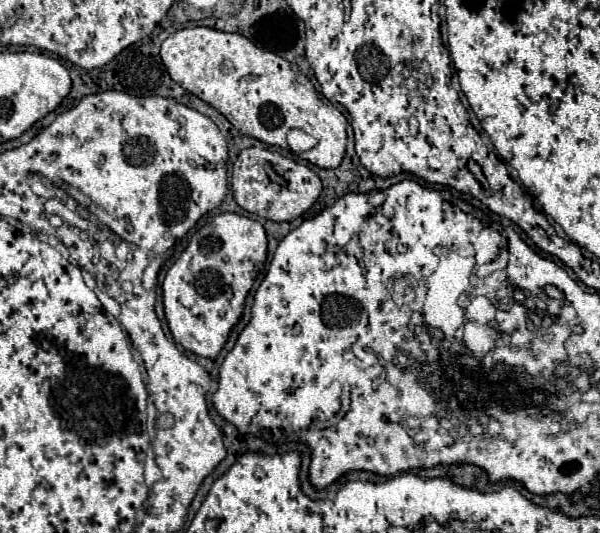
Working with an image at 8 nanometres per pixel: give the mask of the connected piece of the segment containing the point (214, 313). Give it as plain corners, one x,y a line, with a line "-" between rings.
229,212
213,216
209,226
193,234
162,283
165,318
173,340
197,356
215,358
243,314
245,296
255,280
255,262
265,260
267,236
257,220

